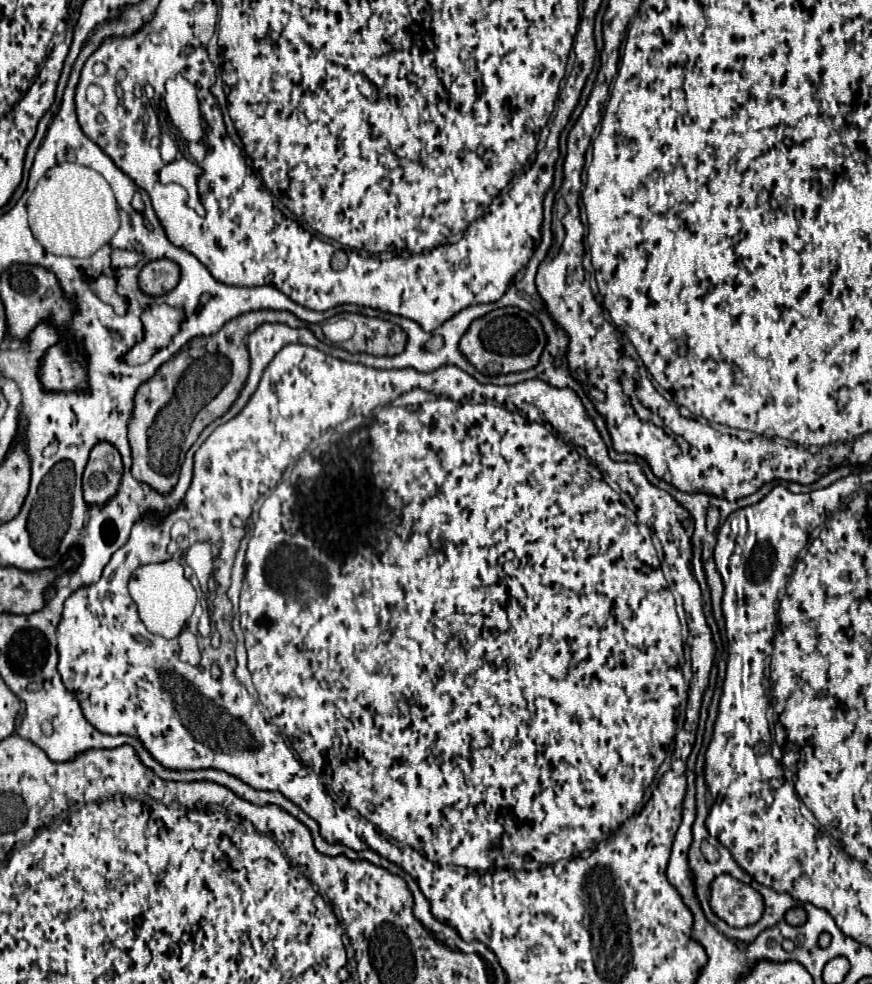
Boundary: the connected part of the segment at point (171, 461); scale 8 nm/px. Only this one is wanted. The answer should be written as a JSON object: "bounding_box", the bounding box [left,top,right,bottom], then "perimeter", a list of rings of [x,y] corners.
{"bounding_box":[129,310,321,494],"perimeter":[[[259,310],[229,320],[217,332],[217,354],[209,354],[207,348],[199,348],[199,340],[179,350],[179,354],[165,362],[135,396],[135,416],[129,424],[129,442],[133,450],[131,474],[135,480],[149,484],[159,494],[169,494],[175,488],[179,480],[177,472],[181,470],[185,452],[193,446],[203,428],[231,408],[247,380],[249,352],[239,352],[239,342],[255,332],[257,326],[267,322],[281,322],[291,328],[309,326],[315,336],[321,338],[321,324],[307,324],[291,312]]]}

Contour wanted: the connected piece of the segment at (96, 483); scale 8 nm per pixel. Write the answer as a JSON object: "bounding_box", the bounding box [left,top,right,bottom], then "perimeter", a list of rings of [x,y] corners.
{"bounding_box":[83,444,123,506],"perimeter":[[[97,444],[91,450],[89,464],[83,474],[83,494],[89,506],[105,506],[119,490],[123,464],[119,452],[111,444]]]}

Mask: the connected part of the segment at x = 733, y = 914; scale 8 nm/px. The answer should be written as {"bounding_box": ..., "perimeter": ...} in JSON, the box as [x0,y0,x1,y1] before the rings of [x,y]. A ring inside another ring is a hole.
{"bounding_box":[711,874,765,928],"perimeter":[[[723,874],[711,884],[711,908],[729,926],[743,928],[761,920],[765,902],[755,888]]]}

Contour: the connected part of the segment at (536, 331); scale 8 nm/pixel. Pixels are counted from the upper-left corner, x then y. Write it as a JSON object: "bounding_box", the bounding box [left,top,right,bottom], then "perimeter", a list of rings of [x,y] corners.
{"bounding_box":[459,308,547,374],"perimeter":[[[499,308],[475,320],[475,324],[471,324],[467,334],[463,336],[459,348],[479,372],[487,374],[487,364],[499,362],[503,366],[503,374],[509,374],[509,372],[523,372],[535,368],[539,364],[545,344],[547,344],[547,334],[537,316],[521,308]]]}

